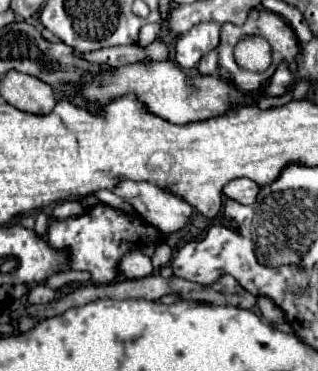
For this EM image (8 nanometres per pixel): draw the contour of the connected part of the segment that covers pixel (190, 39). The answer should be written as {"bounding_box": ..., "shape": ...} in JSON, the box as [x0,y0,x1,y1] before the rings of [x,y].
{"bounding_box":[176,22,220,70],"shape":[[[200,22],[178,38],[176,62],[184,70],[190,70],[198,64],[198,60],[206,52],[214,50],[218,42],[220,42],[220,24],[218,22]]]}

